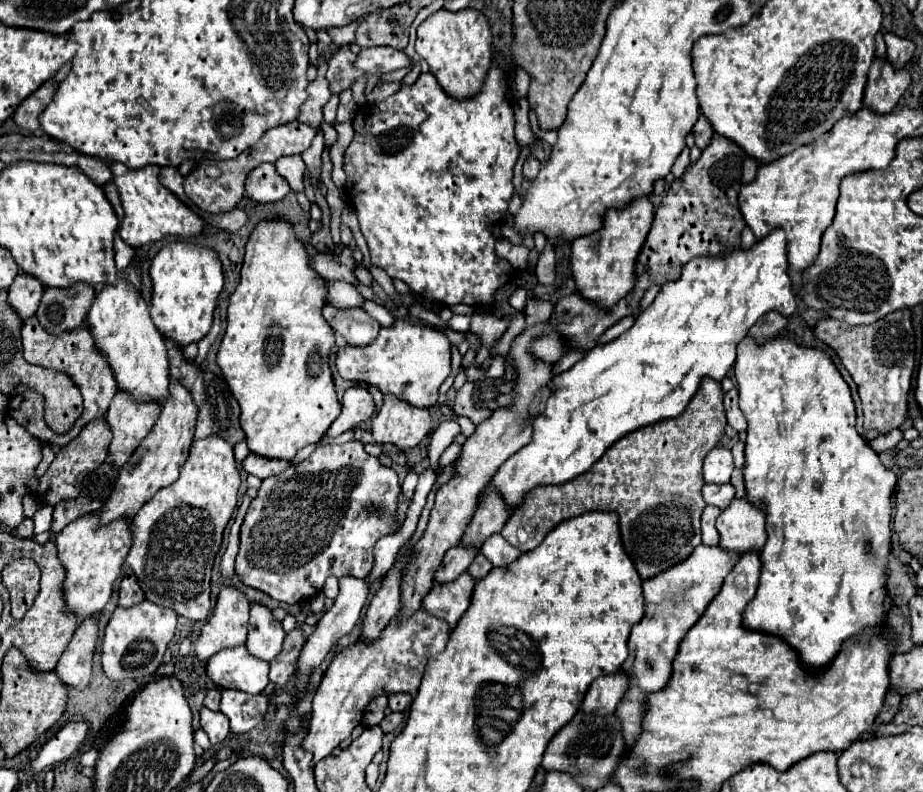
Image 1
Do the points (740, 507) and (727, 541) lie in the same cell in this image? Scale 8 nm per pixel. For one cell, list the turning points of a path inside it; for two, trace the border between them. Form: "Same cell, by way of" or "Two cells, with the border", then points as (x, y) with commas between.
Same cell, by way of (730, 535)

